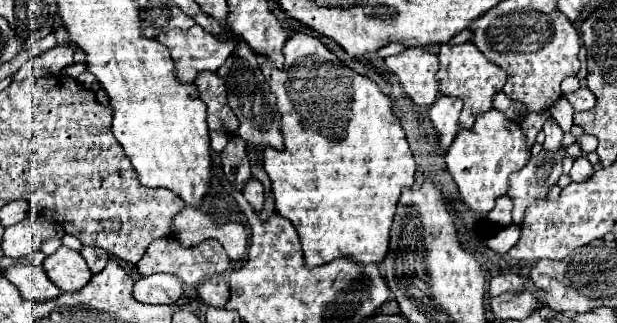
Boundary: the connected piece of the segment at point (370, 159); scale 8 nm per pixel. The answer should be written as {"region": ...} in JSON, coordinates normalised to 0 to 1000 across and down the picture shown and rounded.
{"region":[[[476,102],[464,127],[467,183],[493,183],[467,214],[447,214],[438,189],[425,195],[425,232],[438,282],[451,300],[457,350],[457,418],[464,461],[447,467],[431,455],[428,529],[441,560],[447,610],[447,659],[467,678],[486,734],[493,820],[509,833],[551,796],[567,796],[580,820],[616,814],[632,759],[632,703],[642,659],[645,616],[655,579],[671,573],[674,505],[661,455],[648,368],[635,344],[635,313],[613,276],[613,263],[564,214],[551,183],[512,115]]]}

